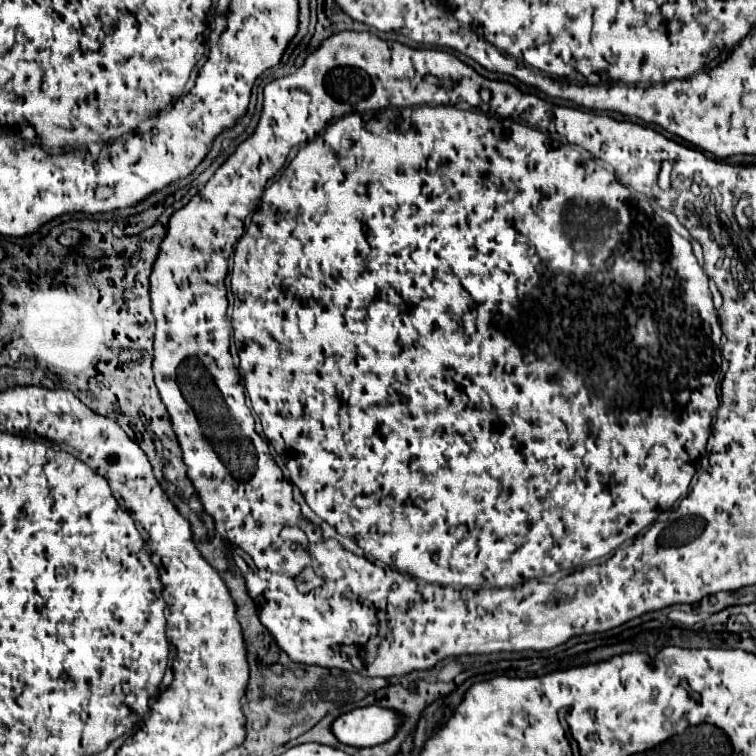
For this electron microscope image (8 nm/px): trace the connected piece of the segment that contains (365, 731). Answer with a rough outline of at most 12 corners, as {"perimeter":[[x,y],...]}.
{"perimeter":[[356,707],[332,723],[334,737],[372,747],[394,737],[396,711]]}

